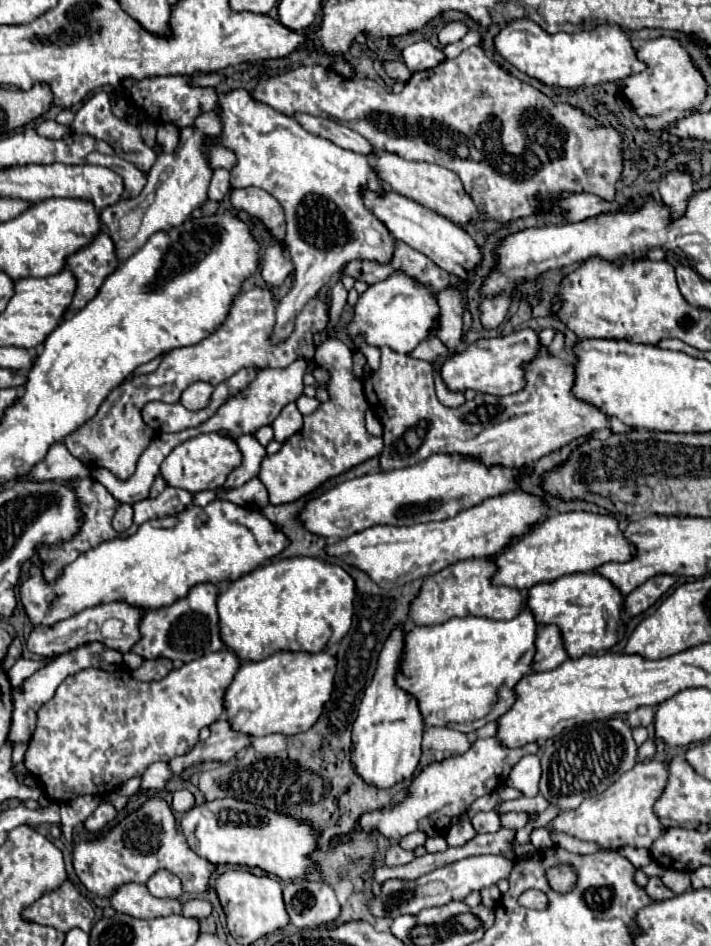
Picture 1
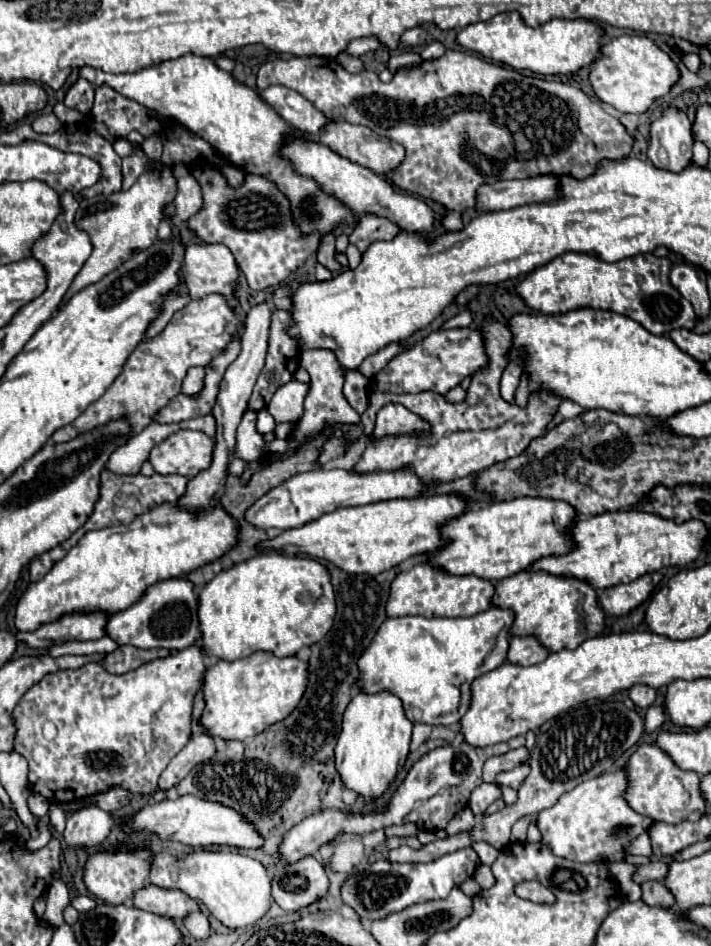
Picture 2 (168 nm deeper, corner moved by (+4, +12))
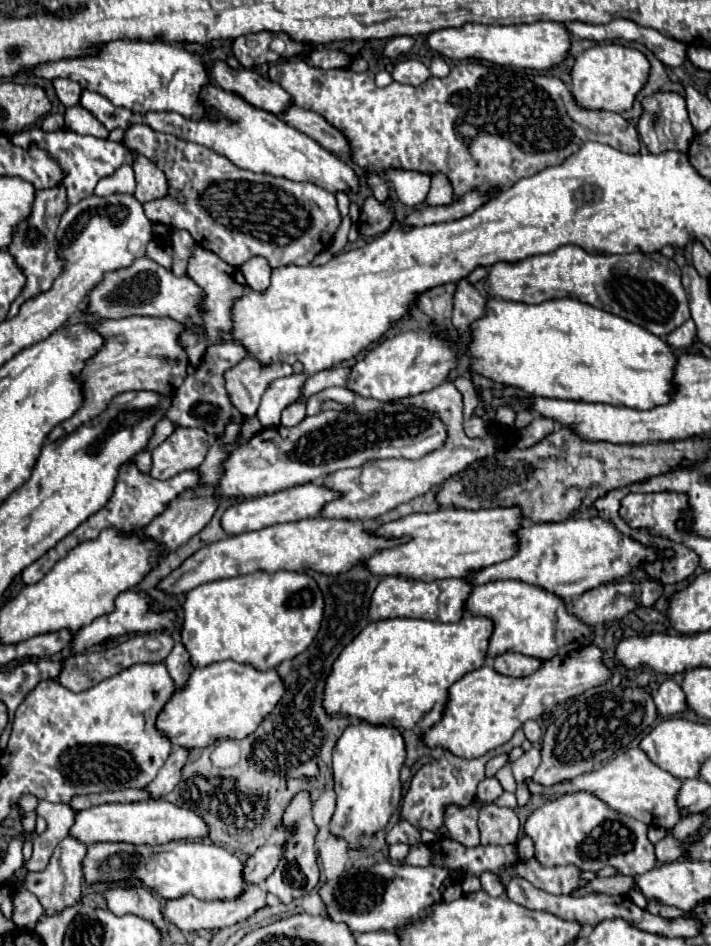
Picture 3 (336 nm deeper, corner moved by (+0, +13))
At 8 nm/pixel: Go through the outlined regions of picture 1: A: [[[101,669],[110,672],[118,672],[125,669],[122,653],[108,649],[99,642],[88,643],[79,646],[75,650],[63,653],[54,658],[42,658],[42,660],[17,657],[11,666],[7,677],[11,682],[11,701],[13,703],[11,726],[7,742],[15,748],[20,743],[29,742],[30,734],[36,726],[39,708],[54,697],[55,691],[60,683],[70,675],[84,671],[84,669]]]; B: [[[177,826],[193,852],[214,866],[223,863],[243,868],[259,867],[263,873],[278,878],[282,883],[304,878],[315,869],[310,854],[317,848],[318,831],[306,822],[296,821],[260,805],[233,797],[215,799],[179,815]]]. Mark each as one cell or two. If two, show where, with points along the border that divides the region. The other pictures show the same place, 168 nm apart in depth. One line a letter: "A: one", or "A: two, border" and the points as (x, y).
A: two, border (54, 659), (35, 670), (17, 686), (12, 686)
B: one

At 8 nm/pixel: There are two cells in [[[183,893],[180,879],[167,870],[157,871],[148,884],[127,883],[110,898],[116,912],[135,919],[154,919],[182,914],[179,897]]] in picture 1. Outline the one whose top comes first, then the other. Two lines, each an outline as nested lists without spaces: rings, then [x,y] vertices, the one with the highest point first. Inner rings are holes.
[[[167,870],[157,871],[148,881],[148,891],[159,898],[179,899],[182,890],[180,879]]]
[[[127,883],[110,898],[110,905],[116,912],[130,915],[135,919],[154,919],[182,914],[181,901],[155,897],[146,884]]]

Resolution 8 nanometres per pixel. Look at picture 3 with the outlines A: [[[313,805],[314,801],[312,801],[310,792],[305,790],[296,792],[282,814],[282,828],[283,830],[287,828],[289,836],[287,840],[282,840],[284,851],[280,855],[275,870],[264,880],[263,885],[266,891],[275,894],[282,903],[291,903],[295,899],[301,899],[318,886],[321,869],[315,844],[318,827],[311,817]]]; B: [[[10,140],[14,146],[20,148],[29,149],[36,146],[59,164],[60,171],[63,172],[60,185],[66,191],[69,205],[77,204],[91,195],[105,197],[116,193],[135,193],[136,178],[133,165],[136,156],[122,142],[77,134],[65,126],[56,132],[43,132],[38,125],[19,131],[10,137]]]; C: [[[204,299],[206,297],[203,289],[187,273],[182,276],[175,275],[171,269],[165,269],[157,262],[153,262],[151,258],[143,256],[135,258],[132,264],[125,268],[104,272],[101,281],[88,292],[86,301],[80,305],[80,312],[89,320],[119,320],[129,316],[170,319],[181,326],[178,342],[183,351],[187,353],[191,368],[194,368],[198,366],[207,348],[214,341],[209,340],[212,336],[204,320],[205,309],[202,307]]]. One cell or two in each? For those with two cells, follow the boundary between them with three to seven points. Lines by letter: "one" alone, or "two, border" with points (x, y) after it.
A: one
B: two, border (132, 166), (130, 164), (121, 165), (109, 176), (104, 176), (94, 186), (93, 194)
C: one

